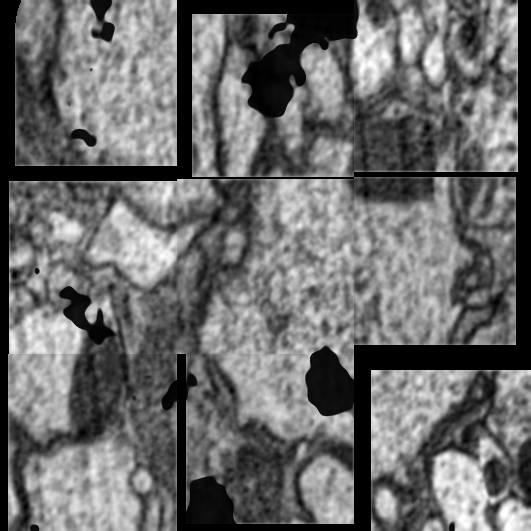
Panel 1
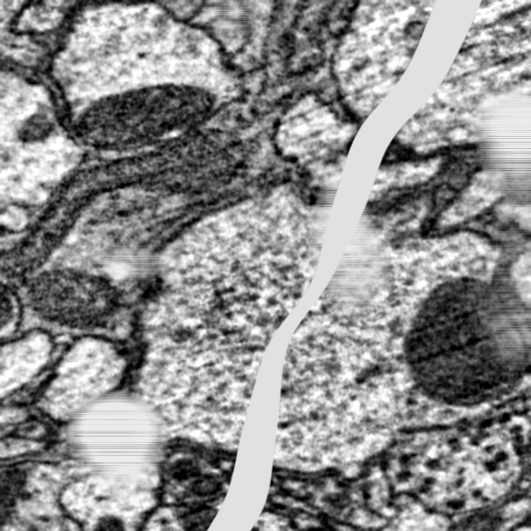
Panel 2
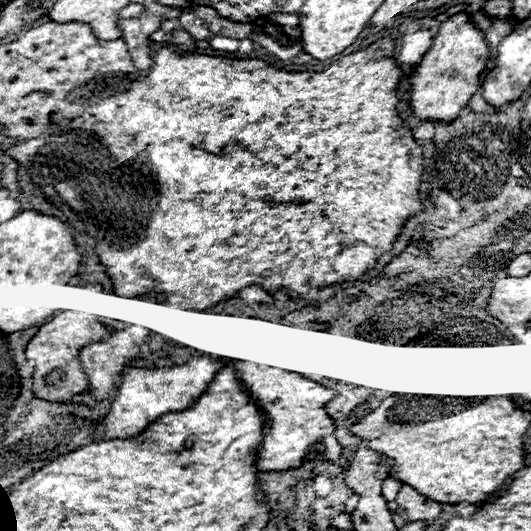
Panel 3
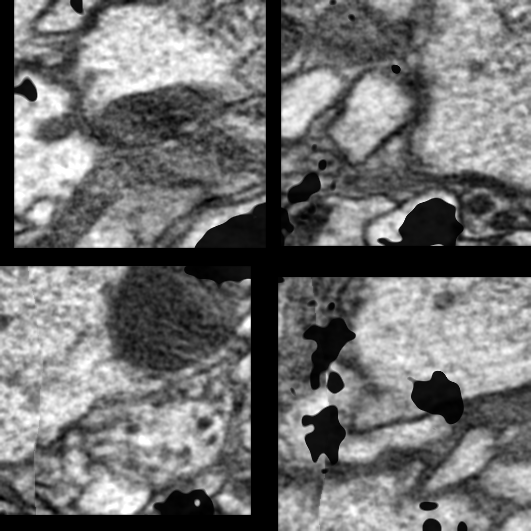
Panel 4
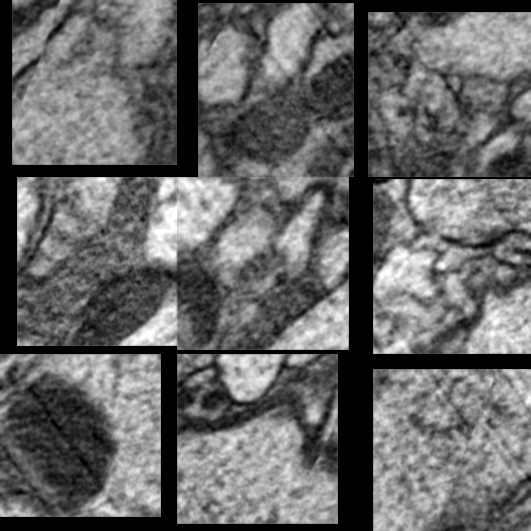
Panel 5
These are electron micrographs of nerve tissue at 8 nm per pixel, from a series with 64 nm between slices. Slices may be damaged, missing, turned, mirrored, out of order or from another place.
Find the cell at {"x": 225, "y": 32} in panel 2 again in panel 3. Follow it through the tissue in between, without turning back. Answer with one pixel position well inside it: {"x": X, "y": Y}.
{"x": 365, "y": 478}

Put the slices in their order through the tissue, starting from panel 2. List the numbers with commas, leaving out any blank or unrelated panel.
2, 4, 5, 3, 1

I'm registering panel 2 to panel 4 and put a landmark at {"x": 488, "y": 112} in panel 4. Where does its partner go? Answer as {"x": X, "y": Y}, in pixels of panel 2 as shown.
{"x": 193, "y": 380}

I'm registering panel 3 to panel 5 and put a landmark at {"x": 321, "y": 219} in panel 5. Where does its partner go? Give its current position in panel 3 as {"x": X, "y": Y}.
{"x": 134, "y": 355}

